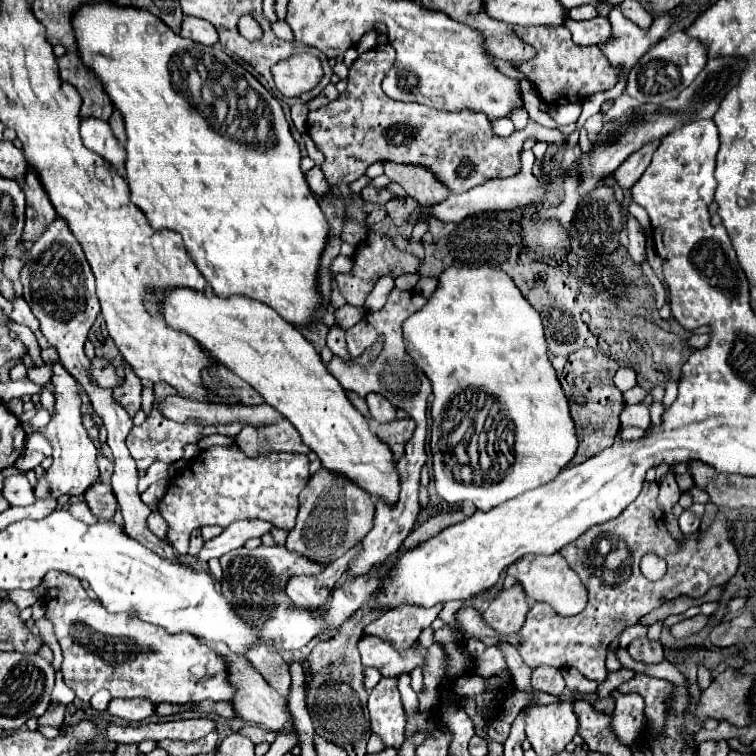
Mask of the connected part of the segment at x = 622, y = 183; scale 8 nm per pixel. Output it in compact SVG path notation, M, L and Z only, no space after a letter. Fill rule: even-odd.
M658 140L646 144L644 148L640 148L636 154L632 154L616 172L614 172L614 182L620 190L630 190L632 184L644 174L644 170L648 168L650 164L650 158L652 158L652 152L656 150L658 146Z

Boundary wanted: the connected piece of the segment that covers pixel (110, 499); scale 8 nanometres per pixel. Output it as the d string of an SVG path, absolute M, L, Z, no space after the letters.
M104 482L92 484L92 488L88 488L88 492L84 492L84 498L86 498L90 510L100 520L110 520L114 516L114 510L118 504L116 504L116 496L114 496L110 484L104 484Z

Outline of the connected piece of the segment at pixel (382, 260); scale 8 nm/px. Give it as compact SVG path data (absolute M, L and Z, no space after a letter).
M368 232L368 238L364 244L360 244L354 252L354 268L348 274L336 274L336 284L340 288L340 294L346 298L346 304L350 306L364 306L366 296L372 292L374 284L378 282L378 278L382 276L400 276L400 274L408 274L408 272L418 272L420 260L412 254L404 254L400 250L396 250L396 246L392 244L392 240L380 232Z

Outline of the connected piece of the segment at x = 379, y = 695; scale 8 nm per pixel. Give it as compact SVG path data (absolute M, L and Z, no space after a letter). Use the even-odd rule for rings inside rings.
M382 678L368 696L368 712L370 712L370 728L376 736L380 736L386 748L400 750L406 738L406 712L400 702L400 694L396 688L396 678Z

